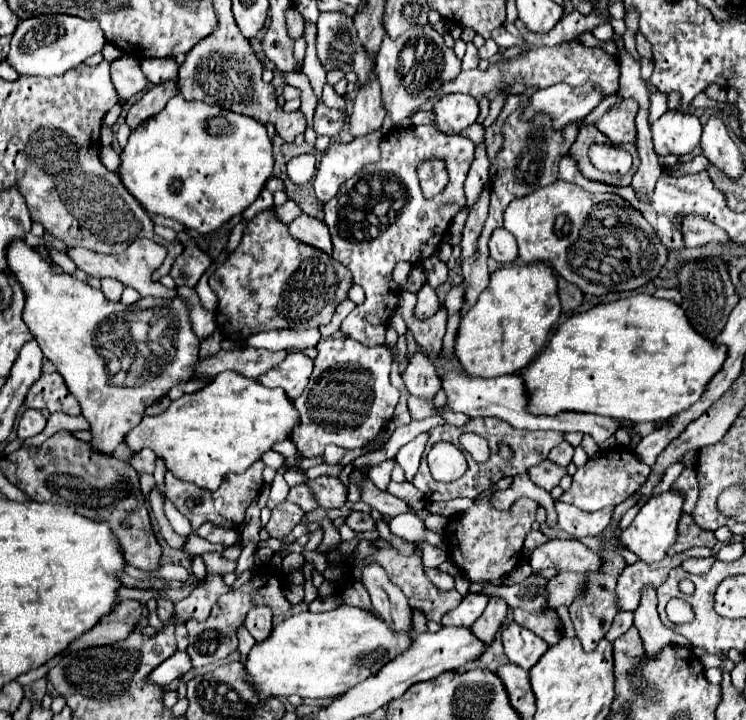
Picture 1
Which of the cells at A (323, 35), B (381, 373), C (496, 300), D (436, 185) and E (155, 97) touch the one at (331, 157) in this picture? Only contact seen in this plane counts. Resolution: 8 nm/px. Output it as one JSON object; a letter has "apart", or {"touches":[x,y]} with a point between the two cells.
{"A":"apart","B":"apart","C":"apart","D":"apart","E":"apart"}

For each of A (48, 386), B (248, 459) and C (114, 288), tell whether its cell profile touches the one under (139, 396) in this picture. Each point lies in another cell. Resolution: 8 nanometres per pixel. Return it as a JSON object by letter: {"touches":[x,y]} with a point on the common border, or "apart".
{"A":{"touches":[70,391]},"B":{"touches":[131,428]},"C":{"touches":[107,298]}}

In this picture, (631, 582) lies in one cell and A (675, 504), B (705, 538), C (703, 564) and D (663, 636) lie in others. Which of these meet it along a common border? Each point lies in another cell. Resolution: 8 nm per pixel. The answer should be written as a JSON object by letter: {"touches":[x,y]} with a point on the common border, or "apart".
{"A":{"touches":[652,562]},"B":{"touches":[688,549]},"C":{"touches":[695,557]},"D":{"touches":[640,593]}}

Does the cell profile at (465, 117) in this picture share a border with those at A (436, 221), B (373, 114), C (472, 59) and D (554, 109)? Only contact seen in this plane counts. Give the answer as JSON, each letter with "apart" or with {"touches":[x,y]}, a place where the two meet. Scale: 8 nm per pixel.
{"A":{"touches":[443,131]},"B":"apart","C":"apart","D":"apart"}

